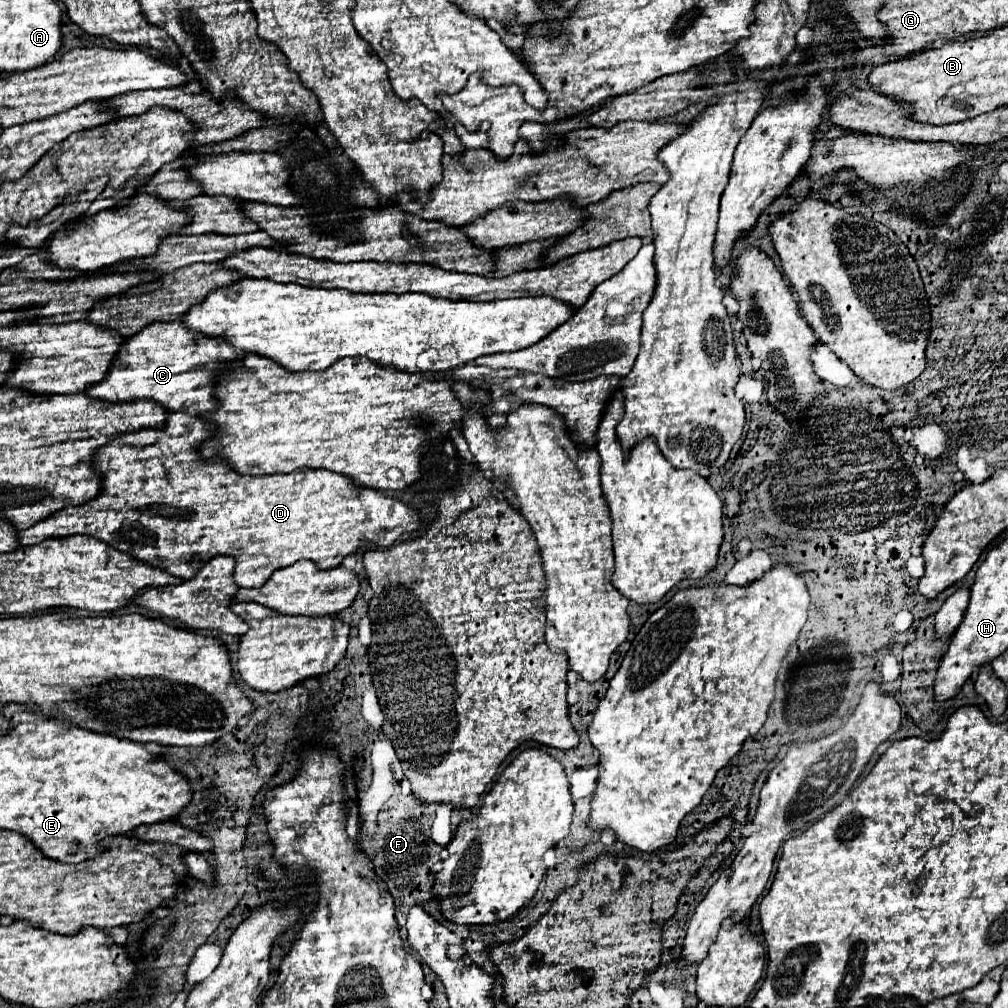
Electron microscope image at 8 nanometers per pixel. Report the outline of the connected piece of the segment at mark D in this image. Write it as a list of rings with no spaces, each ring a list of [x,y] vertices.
[[[170,413],[164,429],[142,429],[114,437],[110,445],[96,453],[94,467],[102,473],[102,493],[84,505],[64,507],[42,523],[20,531],[20,543],[36,545],[52,537],[90,535],[182,579],[192,579],[212,557],[230,555],[236,557],[236,583],[240,587],[262,587],[276,569],[294,565],[300,559],[312,559],[320,569],[334,569],[344,557],[366,545],[390,547],[404,533],[420,529],[418,509],[382,491],[356,485],[340,473],[300,469],[288,474],[250,477],[236,473],[222,459],[206,461],[198,447],[202,447],[202,441],[208,441],[214,431],[216,425],[204,417]]]

